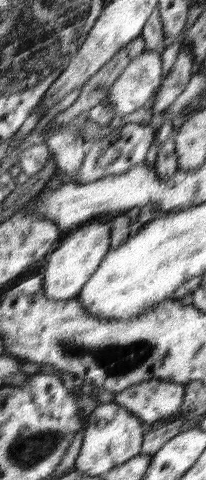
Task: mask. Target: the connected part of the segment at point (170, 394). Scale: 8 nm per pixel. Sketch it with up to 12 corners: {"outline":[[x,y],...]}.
{"outline":[[152,379],[115,391],[113,402],[144,424],[174,418],[184,385]]}

